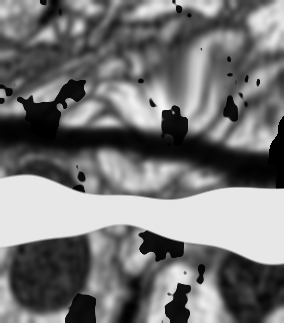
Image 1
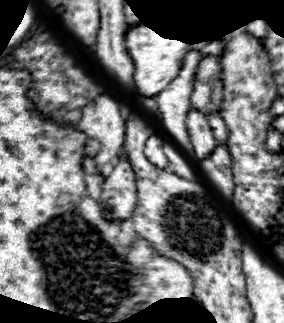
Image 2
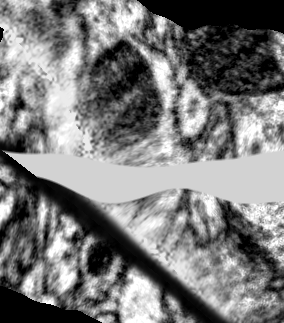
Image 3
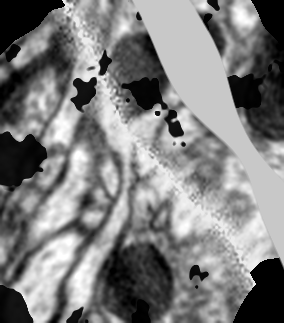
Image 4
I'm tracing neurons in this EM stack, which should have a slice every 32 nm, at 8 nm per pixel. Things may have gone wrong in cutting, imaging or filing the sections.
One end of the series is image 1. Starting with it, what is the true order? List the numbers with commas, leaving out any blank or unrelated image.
1, 3, 4, 2

